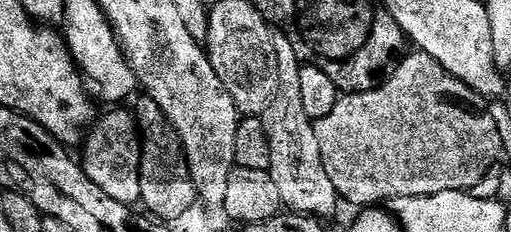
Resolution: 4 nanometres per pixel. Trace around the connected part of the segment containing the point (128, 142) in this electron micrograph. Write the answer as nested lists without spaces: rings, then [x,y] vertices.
[[[115,107],[112,113],[107,113],[94,122],[91,134],[86,134],[82,146],[81,164],[83,173],[109,195],[109,199],[117,199],[117,203],[128,207],[140,204],[141,195],[141,155],[143,154],[143,139],[139,135],[139,124],[135,122],[135,114],[130,108]]]

